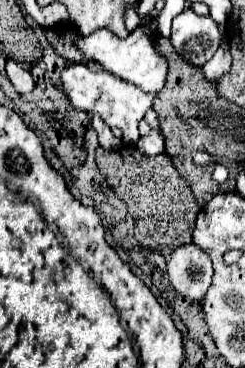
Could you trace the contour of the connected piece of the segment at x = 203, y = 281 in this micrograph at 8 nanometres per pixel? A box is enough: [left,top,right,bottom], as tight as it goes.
[167,243,213,303]

